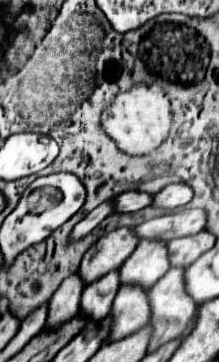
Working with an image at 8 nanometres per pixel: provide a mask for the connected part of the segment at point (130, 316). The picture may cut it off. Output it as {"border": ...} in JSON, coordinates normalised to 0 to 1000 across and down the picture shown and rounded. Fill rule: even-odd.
{"border":[[[562,787],[516,837],[507,942],[562,936],[689,887],[689,843],[671,843],[671,798],[626,787]]]}

